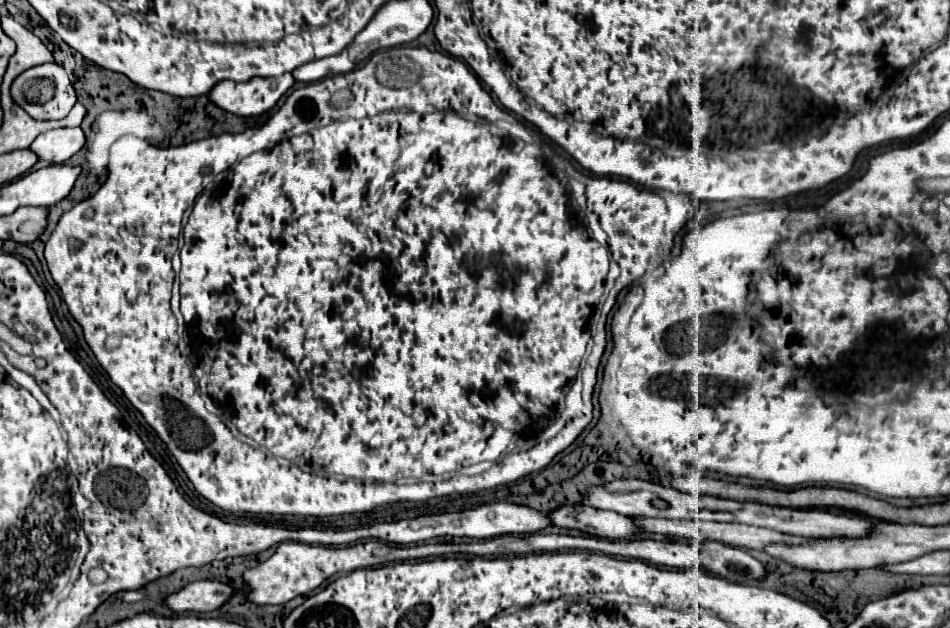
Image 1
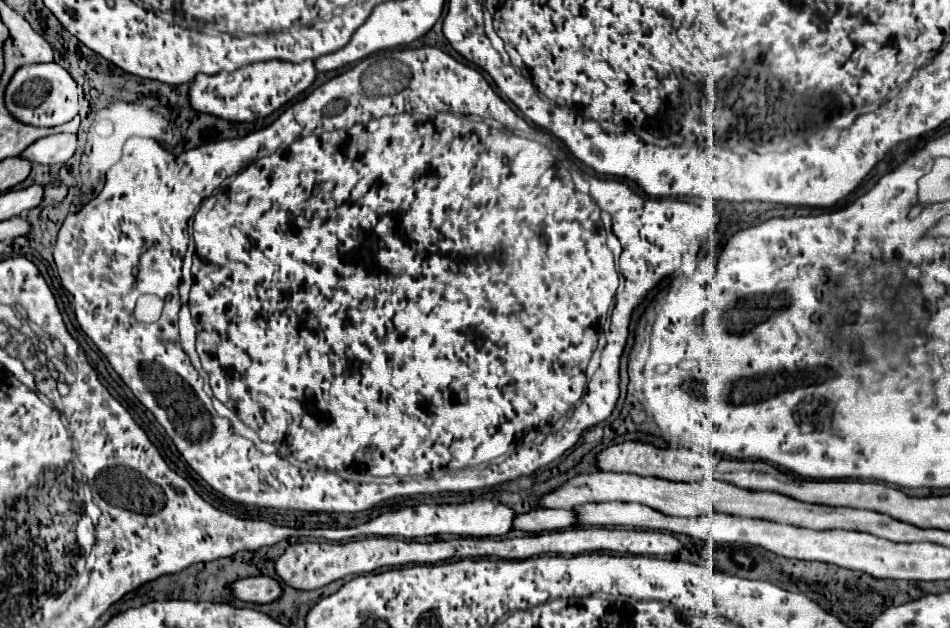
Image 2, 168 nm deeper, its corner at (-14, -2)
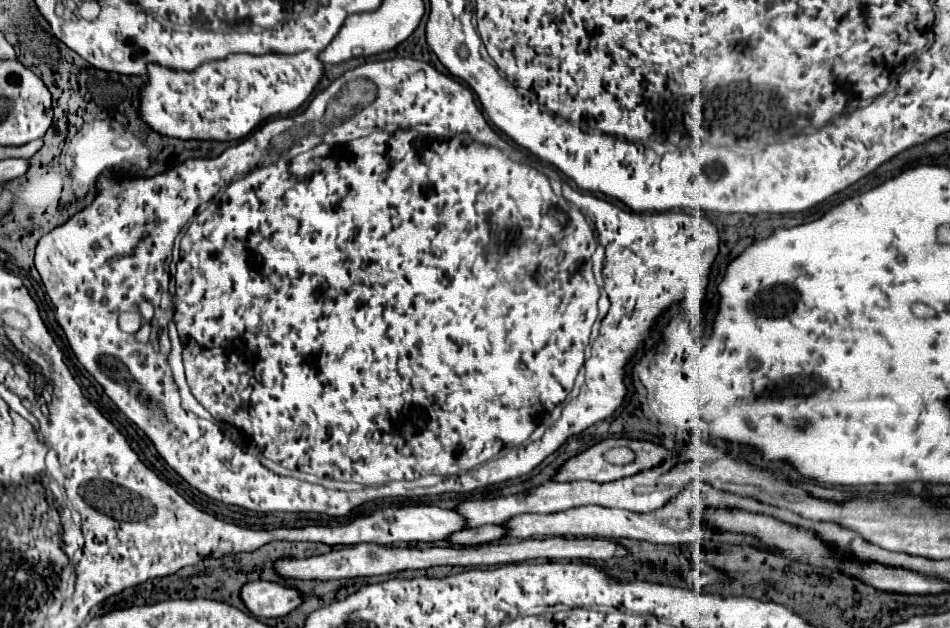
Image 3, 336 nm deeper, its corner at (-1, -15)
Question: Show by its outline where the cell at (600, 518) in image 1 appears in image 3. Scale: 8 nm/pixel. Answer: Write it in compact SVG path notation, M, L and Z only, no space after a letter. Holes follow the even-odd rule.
M479 526L479 528L465 528L459 532L453 532L451 536L445 538L445 542L459 544L459 546L481 546L481 544L499 540L503 536L505 536L505 530L499 526Z

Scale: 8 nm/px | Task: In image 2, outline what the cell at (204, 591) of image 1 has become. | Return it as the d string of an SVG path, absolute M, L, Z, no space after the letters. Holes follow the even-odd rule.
M246 577L230 585L232 597L246 603L272 603L280 597L280 585L270 577Z

